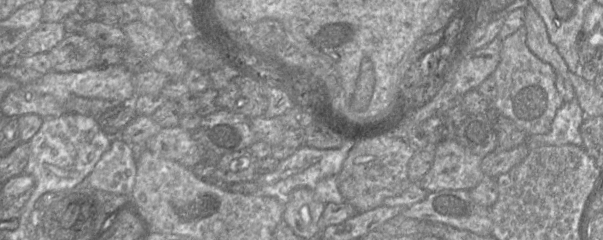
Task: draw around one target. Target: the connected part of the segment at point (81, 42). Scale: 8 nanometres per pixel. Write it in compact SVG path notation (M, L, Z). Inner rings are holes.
M82 34L66 35L48 52L51 69L55 72L82 71L97 64L102 47Z

